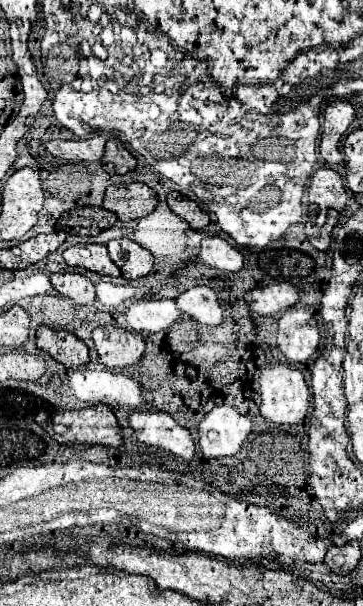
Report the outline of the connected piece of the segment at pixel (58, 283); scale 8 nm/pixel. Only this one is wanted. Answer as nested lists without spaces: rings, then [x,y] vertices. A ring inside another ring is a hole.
[[[59,273],[51,277],[51,285],[65,297],[73,299],[79,305],[87,305],[95,301],[93,283],[79,273]]]

